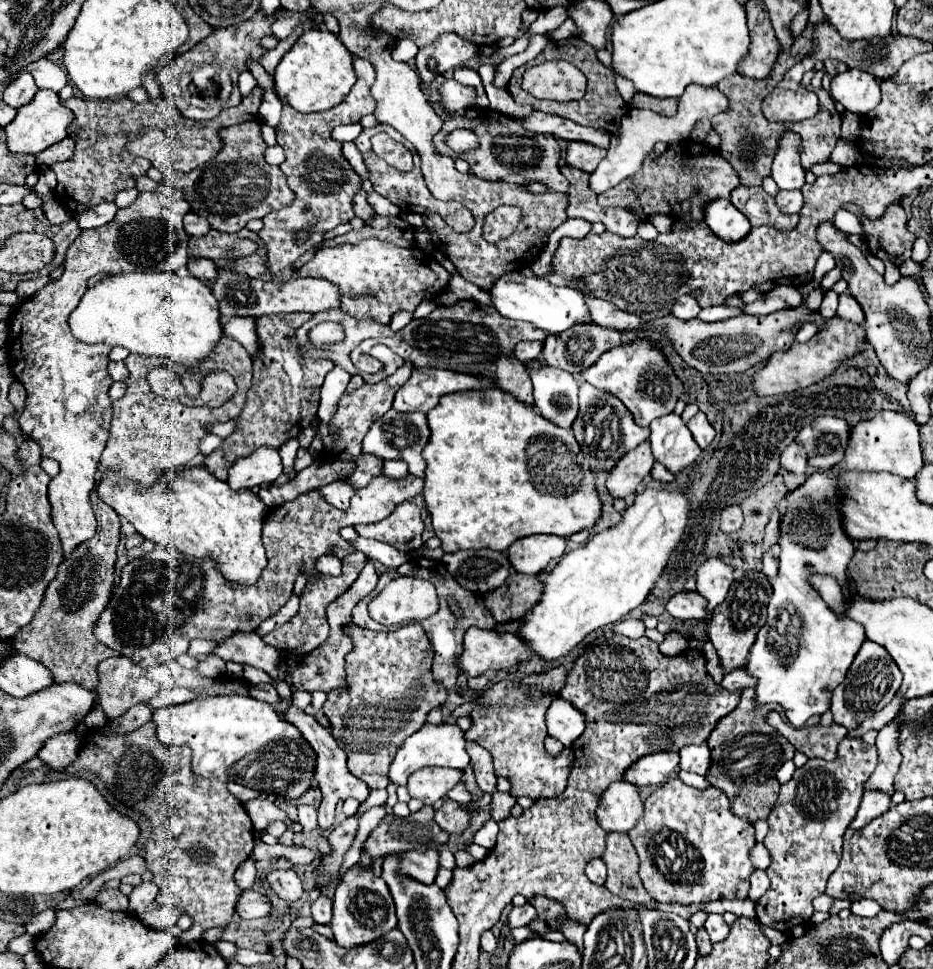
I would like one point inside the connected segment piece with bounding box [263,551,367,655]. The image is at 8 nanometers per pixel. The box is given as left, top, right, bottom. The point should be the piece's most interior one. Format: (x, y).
(308, 629)

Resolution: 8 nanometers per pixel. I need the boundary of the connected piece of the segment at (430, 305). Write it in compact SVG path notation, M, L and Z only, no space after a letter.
M423 300L415 309L413 312L413 319L424 319L431 313L435 308L437 307L437 304L434 300Z

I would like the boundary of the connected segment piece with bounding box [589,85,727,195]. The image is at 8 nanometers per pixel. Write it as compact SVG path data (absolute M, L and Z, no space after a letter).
M689 85L685 89L685 93L679 99L679 111L677 111L675 117L663 117L659 113L645 111L645 109L631 109L623 117L619 133L611 137L611 145L607 149L607 157L591 173L589 187L597 195L601 195L603 191L615 187L617 183L621 183L623 179L631 177L635 171L641 169L643 159L651 153L651 149L653 149L653 145L657 141L663 141L665 145L679 143L679 141L683 141L683 139L687 139L691 135L691 129L697 123L697 119L701 119L701 117L713 119L715 115L723 113L725 109L727 109L727 97L717 87L703 87L703 85Z

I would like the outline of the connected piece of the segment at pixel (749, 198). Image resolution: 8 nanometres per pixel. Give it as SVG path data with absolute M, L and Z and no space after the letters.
M735 187L731 191L731 203L751 221L753 227L769 225L779 231L791 231L799 215L785 215L775 205L775 199L765 193L763 187Z

